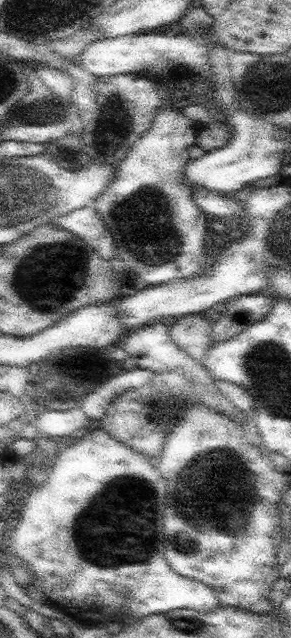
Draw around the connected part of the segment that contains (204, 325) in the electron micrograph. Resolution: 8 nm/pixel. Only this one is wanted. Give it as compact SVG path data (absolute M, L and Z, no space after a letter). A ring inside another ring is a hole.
M186 316L180 322L170 324L170 335L184 352L202 364L206 361L206 352L216 344L210 340L210 322L202 316Z

